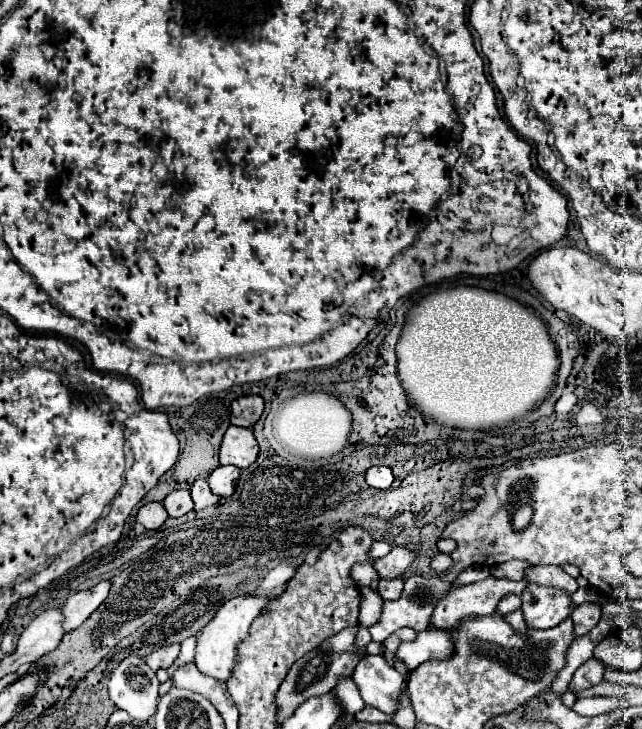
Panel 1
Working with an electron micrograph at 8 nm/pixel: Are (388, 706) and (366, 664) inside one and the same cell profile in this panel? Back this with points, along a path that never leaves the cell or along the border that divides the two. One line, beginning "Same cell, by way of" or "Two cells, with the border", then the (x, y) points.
Same cell, by way of (369, 687)

